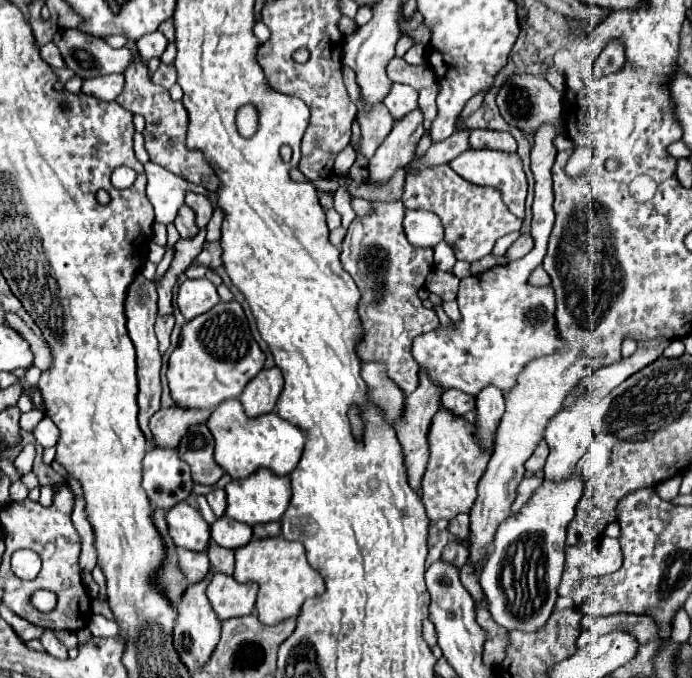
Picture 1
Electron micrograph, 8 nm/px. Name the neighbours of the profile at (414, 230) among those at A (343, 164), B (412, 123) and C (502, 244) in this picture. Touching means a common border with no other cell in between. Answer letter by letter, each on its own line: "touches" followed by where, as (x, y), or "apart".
A: apart
B: apart
C: apart

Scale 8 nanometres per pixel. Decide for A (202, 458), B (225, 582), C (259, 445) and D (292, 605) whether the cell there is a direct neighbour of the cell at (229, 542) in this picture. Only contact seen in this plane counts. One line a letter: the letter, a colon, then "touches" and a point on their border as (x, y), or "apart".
A: apart
B: apart
C: apart
D: touches (242, 545)

